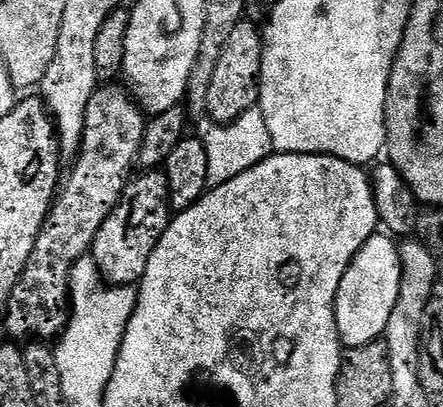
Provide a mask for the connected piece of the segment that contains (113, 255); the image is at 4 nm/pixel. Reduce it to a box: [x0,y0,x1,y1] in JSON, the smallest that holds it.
[90,169,174,287]

